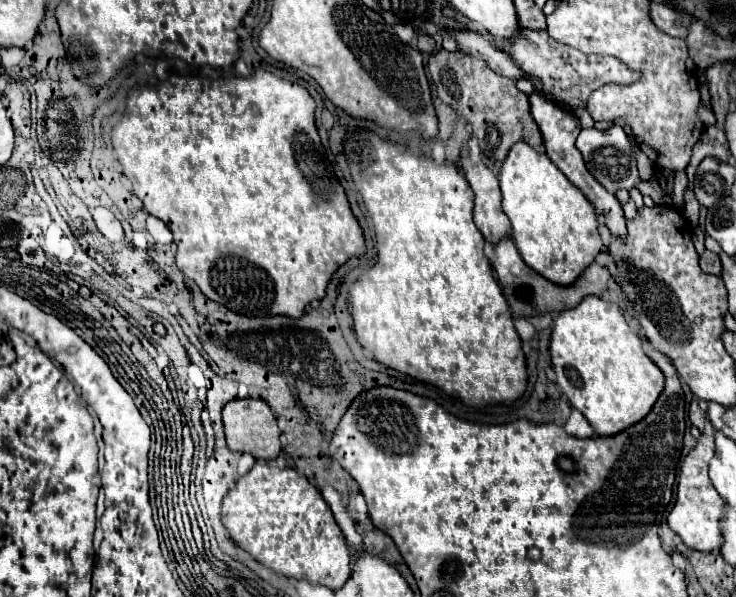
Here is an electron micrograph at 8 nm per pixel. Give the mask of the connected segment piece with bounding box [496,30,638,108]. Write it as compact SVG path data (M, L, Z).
M524 30L518 38L514 40L506 40L506 44L502 40L496 40L500 48L508 50L508 54L522 66L522 70L526 74L538 76L544 84L544 90L548 94L554 94L556 98L564 100L568 106L572 108L584 108L588 96L608 84L608 82L616 82L616 84L628 84L628 82L636 82L638 74L628 70L628 66L624 66L624 62L620 62L618 58L612 56L596 56L596 54L580 54L578 50L572 50L570 46L564 46L556 40L552 40L546 32L536 32L536 30Z

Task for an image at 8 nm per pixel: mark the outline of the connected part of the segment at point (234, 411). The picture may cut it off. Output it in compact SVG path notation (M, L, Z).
M244 398L244 400L230 400L222 410L222 420L226 428L226 442L228 448L234 452L248 452L258 460L274 460L282 446L280 446L280 428L276 416L272 414L270 406L264 400Z

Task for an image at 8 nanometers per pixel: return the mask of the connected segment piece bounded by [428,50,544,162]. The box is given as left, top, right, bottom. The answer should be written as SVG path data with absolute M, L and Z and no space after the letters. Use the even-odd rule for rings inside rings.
M440 50L430 54L428 60L430 76L436 86L438 98L452 106L470 126L472 136L478 140L482 154L492 162L504 162L508 156L508 150L518 142L528 142L534 150L544 152L542 134L530 114L528 96L516 88L514 80L508 80L504 76L498 76L488 68L488 64L480 58L472 58L468 54L446 52Z

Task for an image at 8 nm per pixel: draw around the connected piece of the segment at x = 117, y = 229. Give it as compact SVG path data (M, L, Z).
M96 208L92 212L94 222L98 226L98 230L110 240L110 242L122 242L124 240L124 230L122 224L118 222L118 218L108 210L108 208Z

